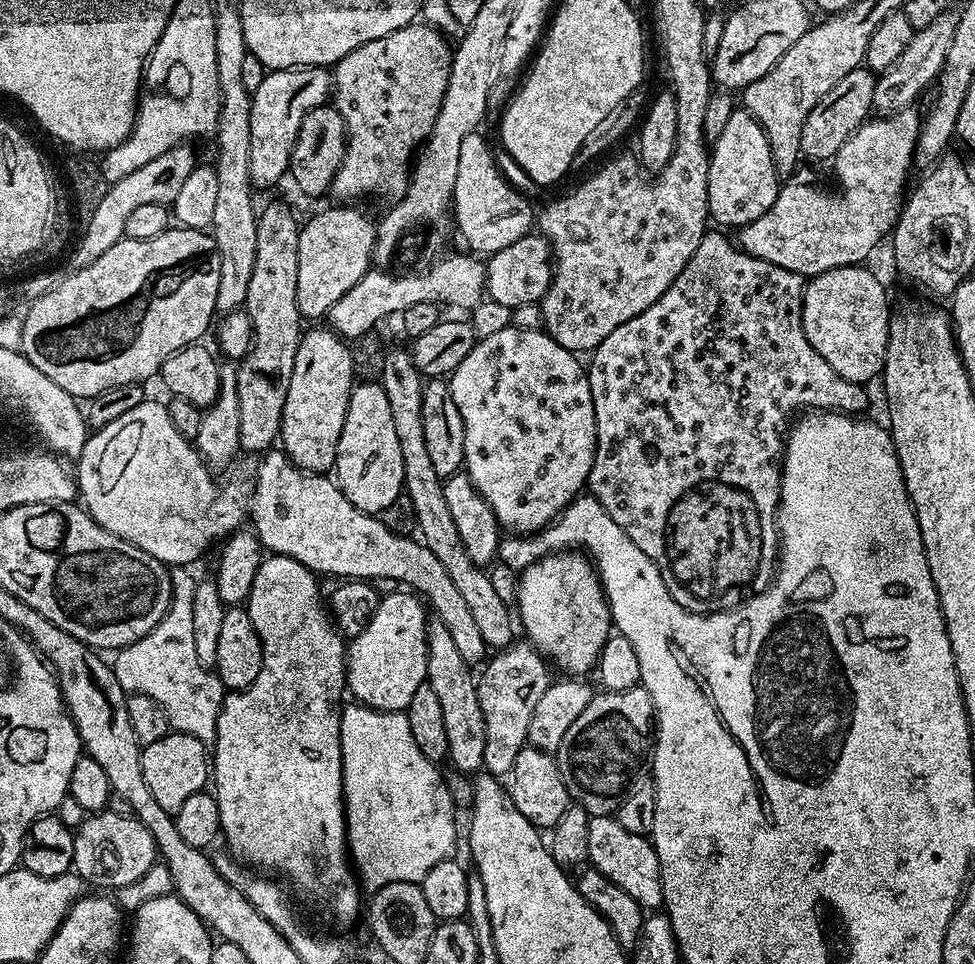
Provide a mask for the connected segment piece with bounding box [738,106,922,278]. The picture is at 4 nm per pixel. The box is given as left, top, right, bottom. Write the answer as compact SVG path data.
M915 107L903 108L897 112L887 113L883 118L869 118L865 120L860 129L850 138L846 138L846 142L842 142L842 148L838 150L834 157L834 165L836 164L836 180L840 183L840 192L819 192L812 184L788 184L785 183L780 189L780 193L774 198L774 206L770 206L770 210L766 210L766 214L762 214L762 218L754 218L754 222L744 225L739 229L738 239L739 247L750 253L756 258L762 258L766 262L774 262L774 266L782 266L786 270L790 270L794 274L805 278L811 278L822 274L826 270L841 268L842 266L850 266L851 264L863 265L864 260L880 243L885 243L886 237L896 226L896 219L900 216L900 210L904 206L906 199L906 189L908 184L908 171L911 170L912 164L916 160L916 143L920 137L920 121L921 113L915 112Z

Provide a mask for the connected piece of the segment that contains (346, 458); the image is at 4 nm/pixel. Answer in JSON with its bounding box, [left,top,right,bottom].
[334,383,404,514]

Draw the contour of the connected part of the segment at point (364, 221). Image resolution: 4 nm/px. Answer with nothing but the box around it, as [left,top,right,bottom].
[298,206,376,322]

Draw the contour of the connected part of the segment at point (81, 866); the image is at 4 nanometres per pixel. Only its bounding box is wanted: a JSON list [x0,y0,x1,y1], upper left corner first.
[72,810,158,890]

